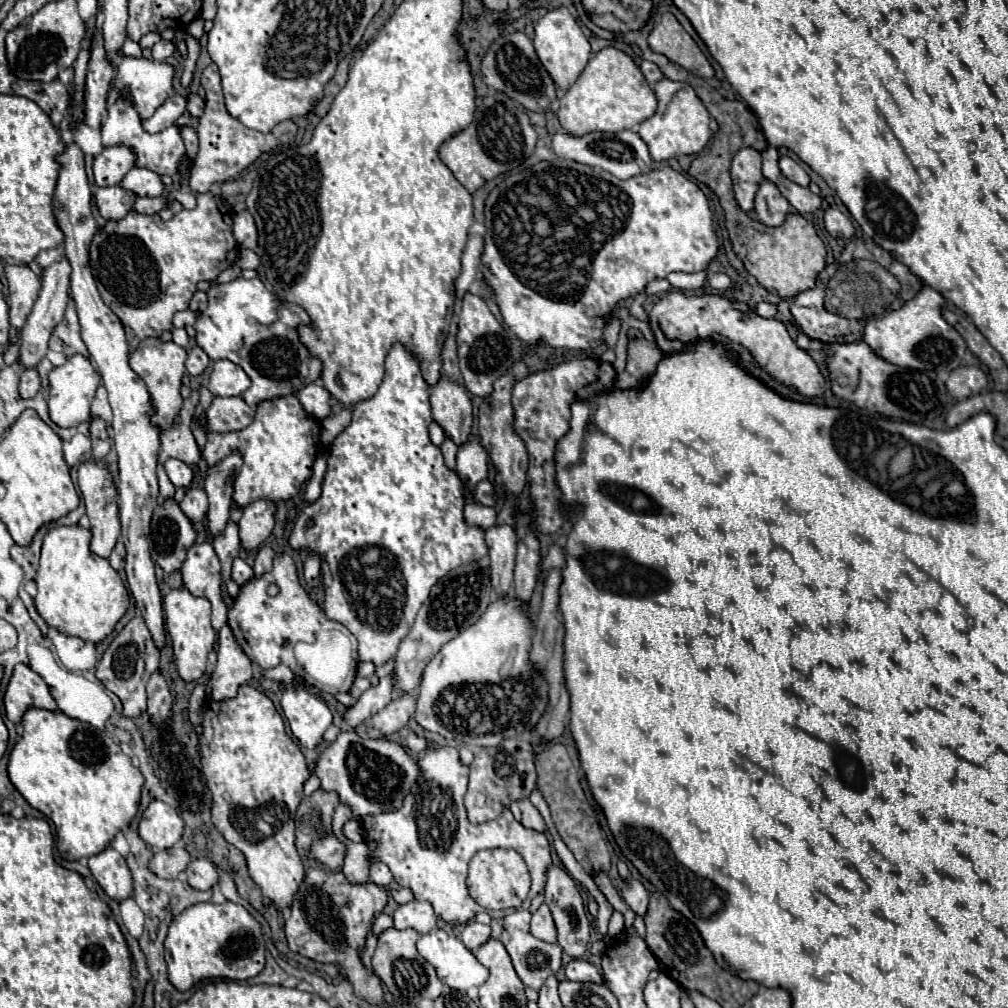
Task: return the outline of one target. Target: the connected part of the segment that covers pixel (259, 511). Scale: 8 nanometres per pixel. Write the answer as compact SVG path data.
M257 500L243 508L243 516L239 520L239 538L243 550L257 550L269 538L275 524L273 512L275 504L265 500Z

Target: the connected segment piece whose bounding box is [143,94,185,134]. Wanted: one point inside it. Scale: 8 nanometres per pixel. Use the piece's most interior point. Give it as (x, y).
(174, 106)

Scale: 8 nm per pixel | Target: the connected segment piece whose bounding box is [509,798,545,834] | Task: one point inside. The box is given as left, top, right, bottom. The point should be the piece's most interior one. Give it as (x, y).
(524, 813)

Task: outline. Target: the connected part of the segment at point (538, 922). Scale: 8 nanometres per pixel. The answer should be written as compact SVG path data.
M541 904L541 908L533 914L531 918L531 934L543 942L555 944L557 942L557 932L555 932L555 924L551 918L551 912L545 904Z

